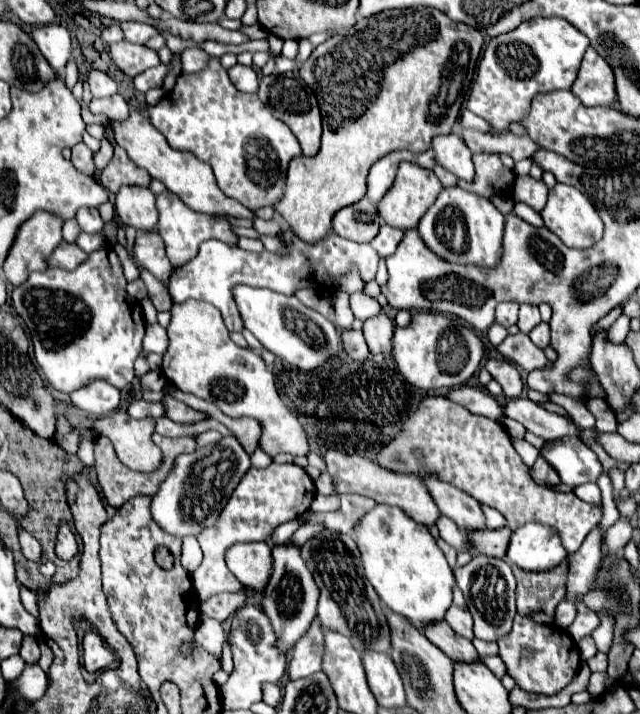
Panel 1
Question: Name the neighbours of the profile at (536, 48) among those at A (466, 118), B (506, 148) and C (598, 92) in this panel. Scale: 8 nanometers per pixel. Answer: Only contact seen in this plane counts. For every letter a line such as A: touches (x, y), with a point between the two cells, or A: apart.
A: touches (480, 116)
B: touches (499, 132)
C: touches (579, 67)

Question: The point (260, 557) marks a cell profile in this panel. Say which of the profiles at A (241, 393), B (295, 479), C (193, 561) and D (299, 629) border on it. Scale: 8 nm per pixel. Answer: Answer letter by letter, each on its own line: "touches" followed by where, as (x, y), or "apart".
A: apart
B: touches (230, 569)
C: apart
D: touches (268, 580)

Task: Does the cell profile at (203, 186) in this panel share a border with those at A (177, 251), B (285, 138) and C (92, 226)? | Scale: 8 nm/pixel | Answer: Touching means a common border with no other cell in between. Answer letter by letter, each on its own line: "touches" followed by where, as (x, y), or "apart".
A: touches (193, 208)
B: touches (200, 160)
C: apart

